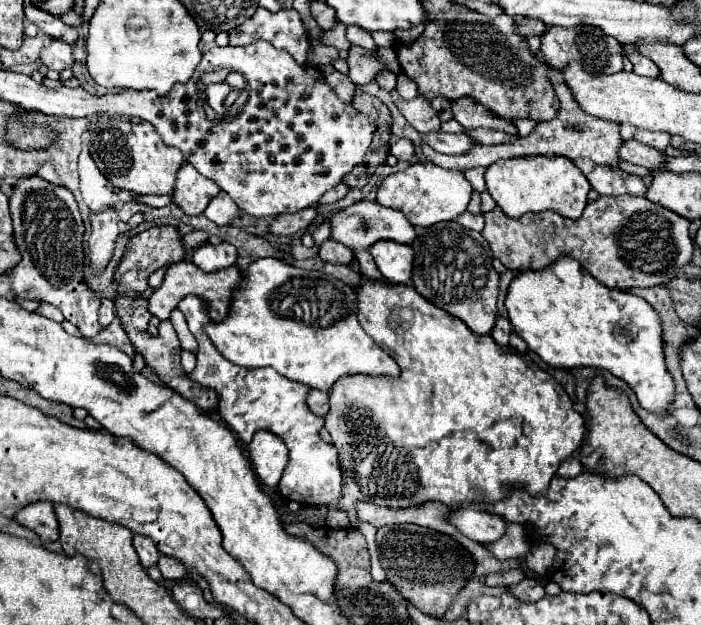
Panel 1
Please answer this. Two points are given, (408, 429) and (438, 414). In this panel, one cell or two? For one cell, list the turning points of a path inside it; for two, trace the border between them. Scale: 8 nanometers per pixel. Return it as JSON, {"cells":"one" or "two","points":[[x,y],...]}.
{"cells":"one","points":[[430,433]]}

